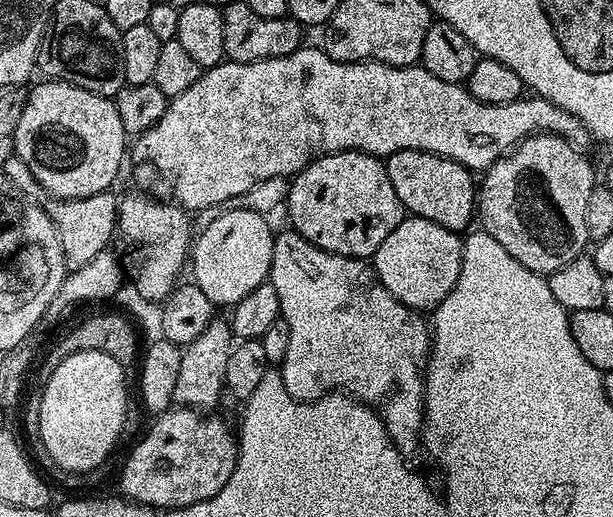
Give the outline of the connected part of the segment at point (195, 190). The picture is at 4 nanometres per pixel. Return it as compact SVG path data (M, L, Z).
M305 45L301 49L290 52L290 56L278 56L277 58L258 60L257 62L229 62L225 60L219 66L207 67L201 73L200 78L194 80L194 84L190 84L190 88L186 88L186 92L182 92L177 98L169 101L166 112L162 112L162 120L158 120L158 124L154 124L154 128L150 128L147 134L139 135L133 141L136 142L133 146L131 143L132 178L140 185L137 187L157 200L164 200L170 196L175 205L183 206L189 212L199 212L202 208L210 208L211 206L223 207L226 200L230 200L234 196L242 196L247 190L254 188L254 184L262 184L262 180L295 176L301 170L307 168L312 163L313 158L321 158L323 154L337 154L343 150L360 150L364 154L375 154L377 156L387 156L403 150L421 150L422 152L430 152L454 160L473 172L483 172L489 166L493 166L499 158L504 157L513 146L518 145L521 140L529 138L532 134L541 132L558 134L573 144L580 144L583 138L587 139L589 137L588 129L573 114L558 108L558 104L539 96L521 96L514 102L490 104L478 100L463 85L438 80L438 76L434 76L434 72L430 72L426 67L419 64L415 66L391 66L385 62L371 60L366 62L339 62L331 58L329 54L324 53L323 49L316 47L315 50L314 47L307 46Z

